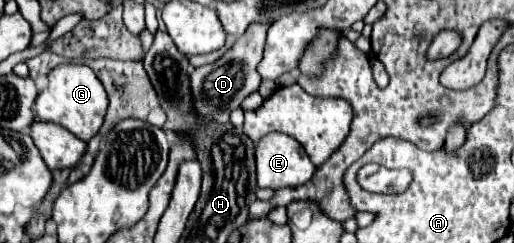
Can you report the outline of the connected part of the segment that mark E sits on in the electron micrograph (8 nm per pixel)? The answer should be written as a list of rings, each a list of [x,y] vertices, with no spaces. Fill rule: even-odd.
[[[272,132],[256,144],[256,168],[258,186],[272,190],[304,184],[316,172],[302,144],[280,132]]]

